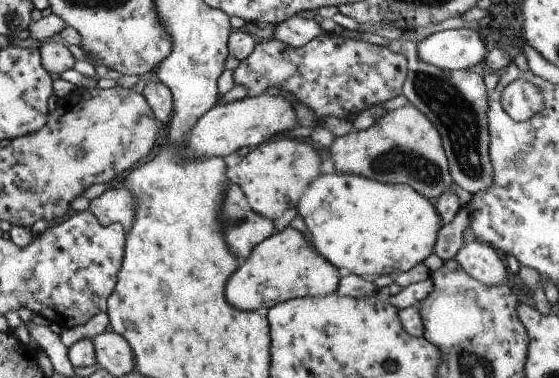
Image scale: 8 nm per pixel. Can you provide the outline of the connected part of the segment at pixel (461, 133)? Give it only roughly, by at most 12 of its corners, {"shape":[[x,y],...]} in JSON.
{"shape":[[412,41],[403,94],[442,137],[453,182],[484,193],[488,90],[424,62]]}

